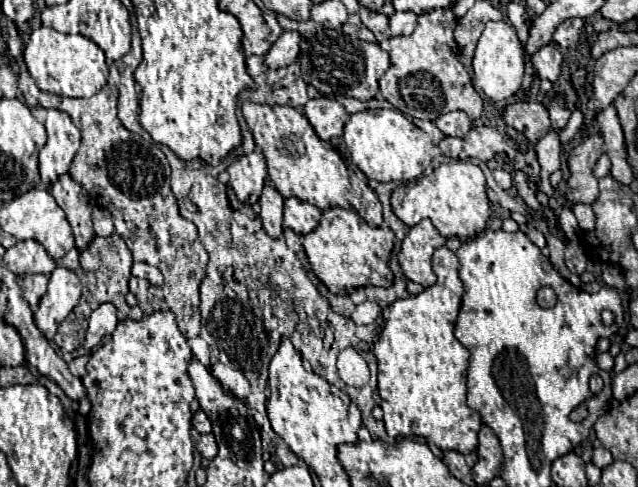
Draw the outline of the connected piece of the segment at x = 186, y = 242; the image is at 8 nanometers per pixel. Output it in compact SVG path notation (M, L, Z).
M23 67L21 73L19 73L19 89L21 89L21 95L23 95L23 99L29 107L59 109L71 115L73 123L81 131L81 147L79 147L77 155L73 157L73 161L69 165L69 175L79 185L83 185L83 189L93 199L93 203L97 203L99 207L105 207L111 213L115 233L127 243L129 251L133 253L133 259L143 261L147 265L155 265L155 267L161 269L161 273L165 277L163 289L153 287L147 279L137 279L137 277L129 279L129 289L137 297L143 313L149 315L149 313L155 313L155 311L173 311L175 317L177 317L179 331L187 339L197 337L199 335L199 321L201 321L201 315L199 315L199 283L205 277L207 251L199 243L197 227L191 221L187 221L179 215L177 201L175 201L175 197L171 193L171 187L169 187L171 169L169 169L167 157L163 155L159 145L157 143L147 143L147 141L143 141L143 137L139 137L139 135L135 135L135 133L131 133L123 127L123 123L117 117L117 87L115 85L105 85L99 93L95 93L93 97L87 97L87 99L70 99L55 93L41 91L35 85L35 81L31 79L31 75L27 73L27 69Z

